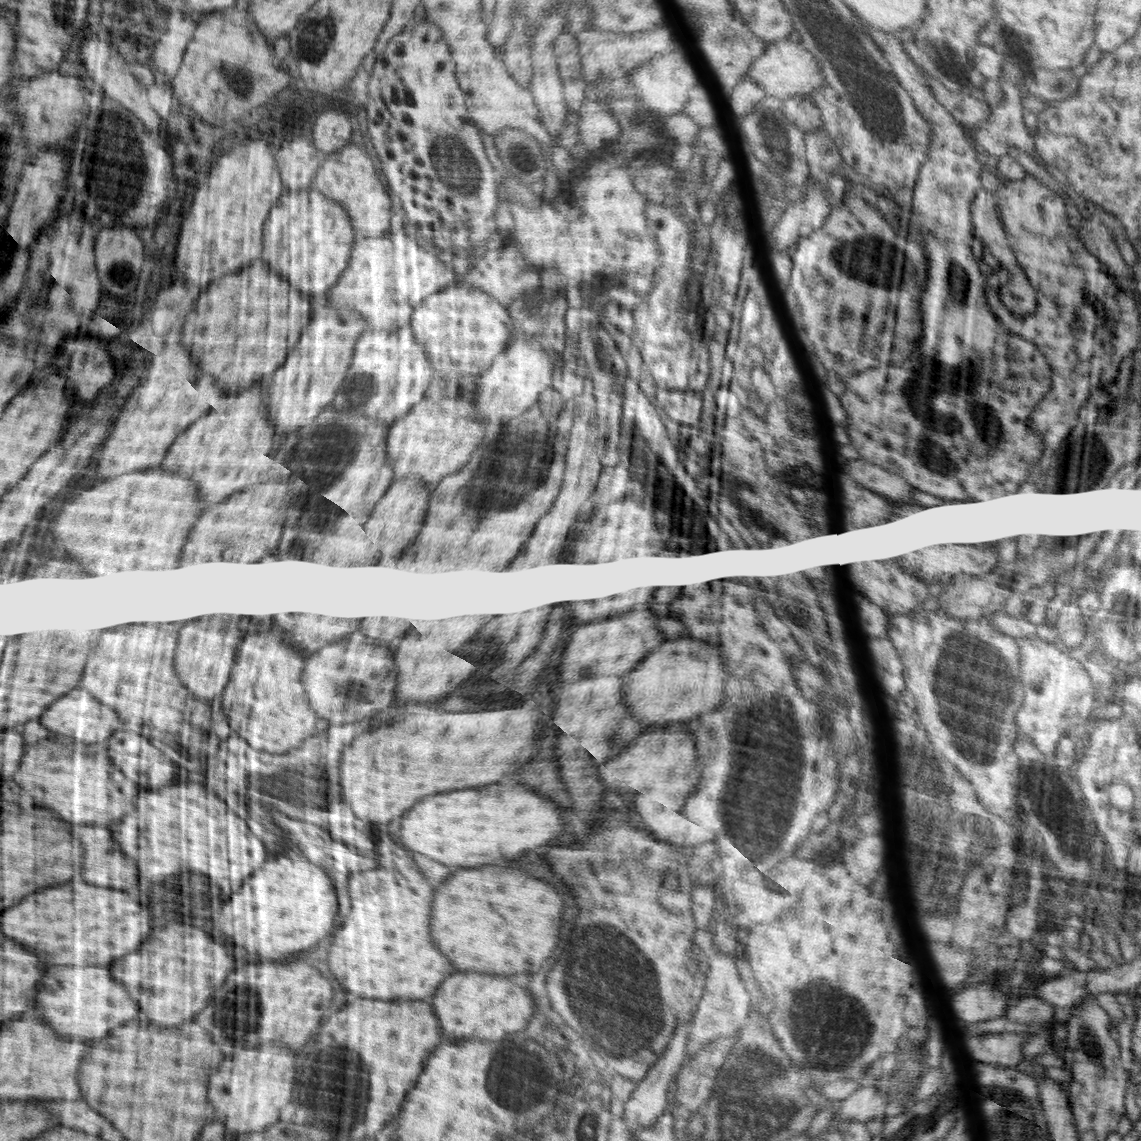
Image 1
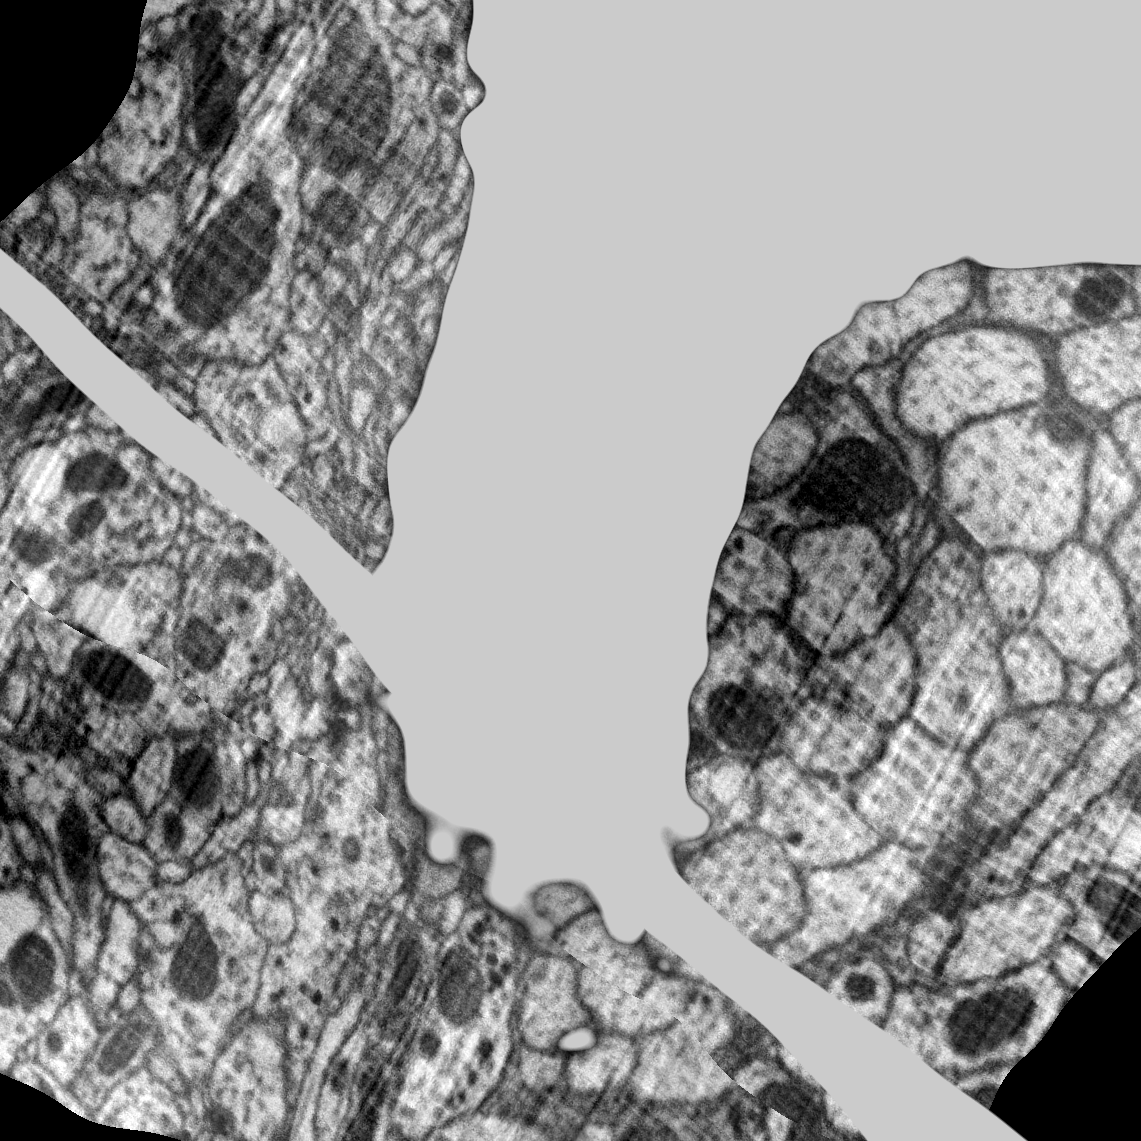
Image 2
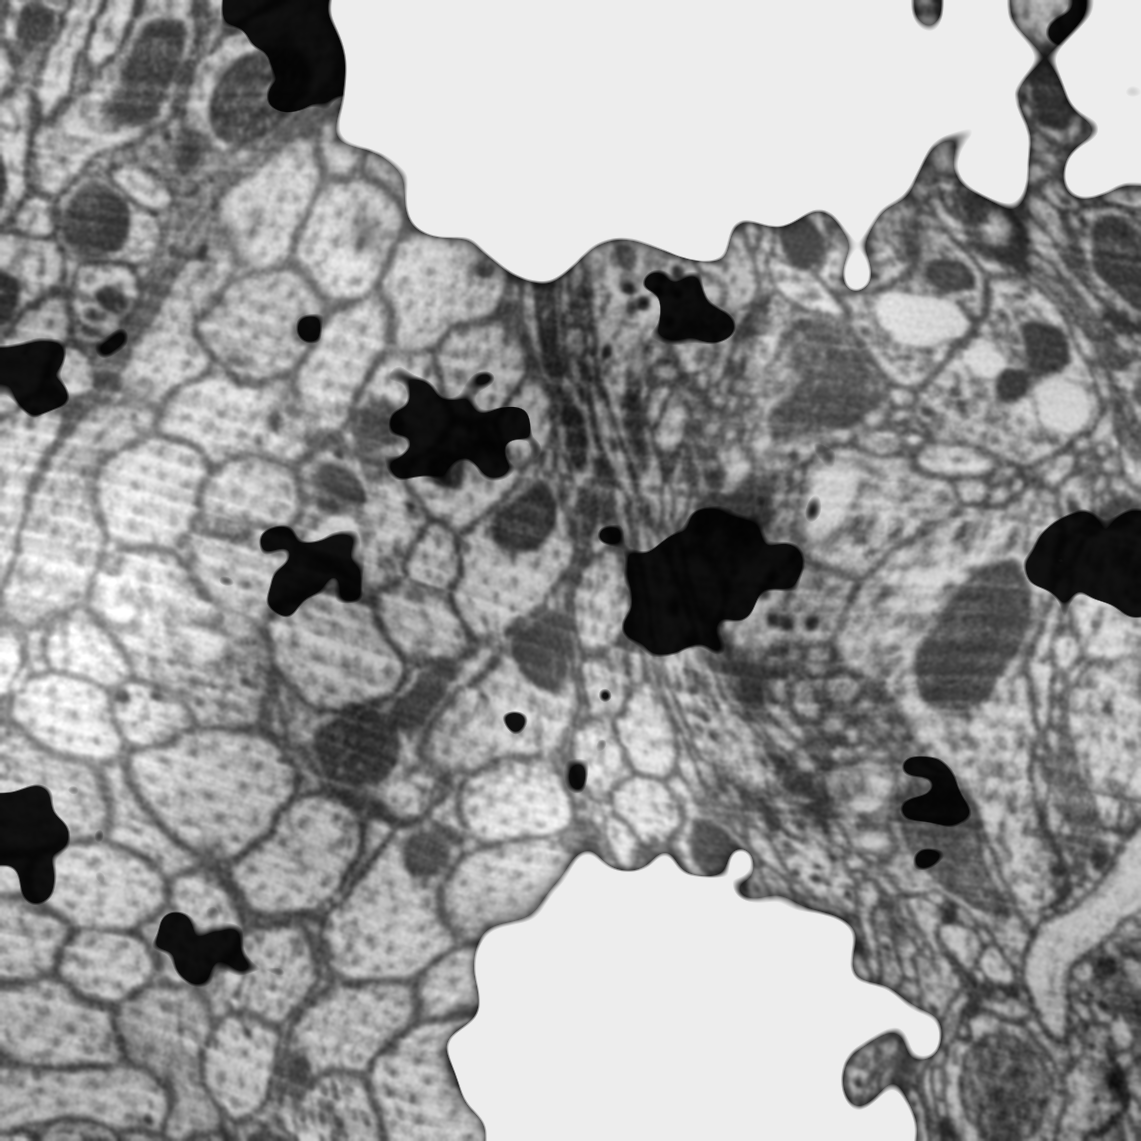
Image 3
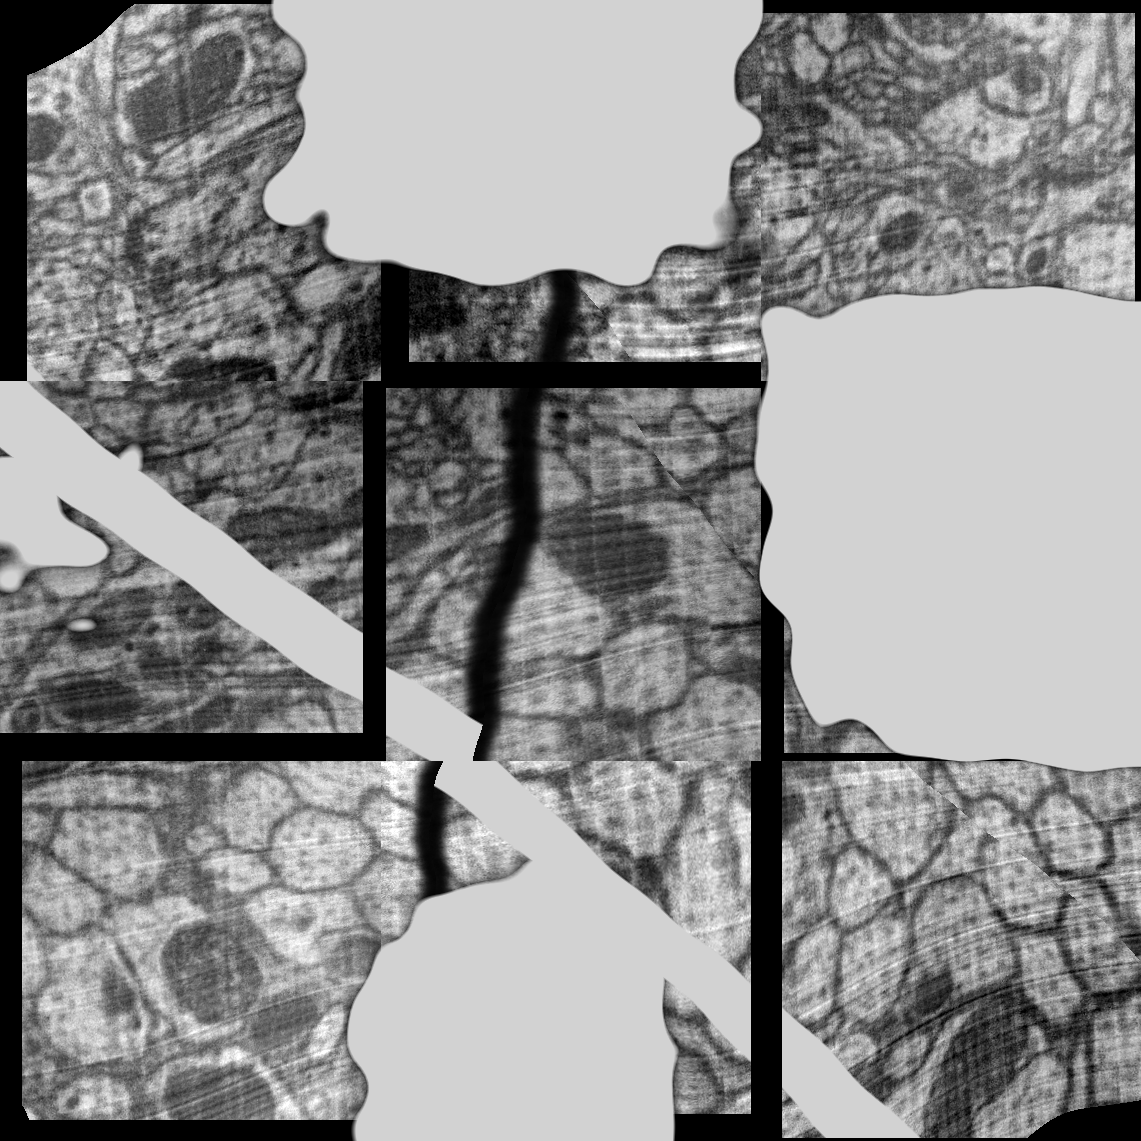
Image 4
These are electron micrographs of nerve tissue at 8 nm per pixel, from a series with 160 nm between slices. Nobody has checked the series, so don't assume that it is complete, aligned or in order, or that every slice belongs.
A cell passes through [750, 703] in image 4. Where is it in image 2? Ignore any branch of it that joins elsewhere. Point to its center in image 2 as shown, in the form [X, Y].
[843, 585]

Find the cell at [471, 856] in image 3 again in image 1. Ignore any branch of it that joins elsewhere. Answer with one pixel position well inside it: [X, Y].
[495, 919]

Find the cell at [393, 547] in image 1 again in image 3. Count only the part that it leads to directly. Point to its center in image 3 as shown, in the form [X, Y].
[438, 560]

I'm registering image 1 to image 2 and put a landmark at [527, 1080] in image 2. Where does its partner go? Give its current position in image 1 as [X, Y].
[354, 100]

